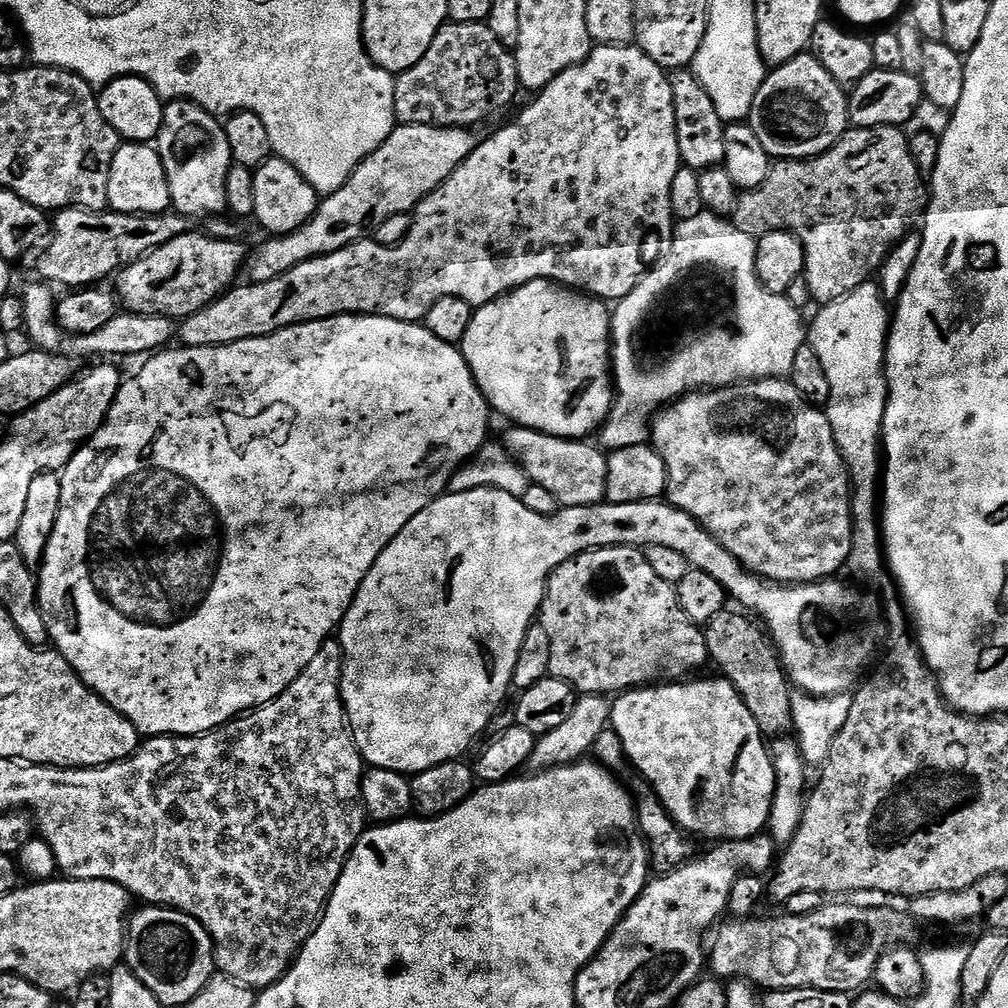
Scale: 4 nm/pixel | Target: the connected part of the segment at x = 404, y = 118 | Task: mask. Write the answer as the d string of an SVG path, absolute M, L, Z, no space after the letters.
M445 22L440 27L434 42L430 42L430 50L422 54L418 66L410 66L410 70L396 76L394 90L394 112L400 124L429 124L435 128L466 128L472 124L480 124L487 116L504 108L520 88L520 79L516 73L516 58L505 48L498 38L489 30L487 23L454 24Z

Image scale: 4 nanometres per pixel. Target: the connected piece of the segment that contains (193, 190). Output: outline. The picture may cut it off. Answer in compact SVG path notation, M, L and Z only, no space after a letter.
M169 100L164 106L160 133L154 141L170 186L171 211L177 216L211 218L228 212L226 174L234 163L223 123L192 100Z

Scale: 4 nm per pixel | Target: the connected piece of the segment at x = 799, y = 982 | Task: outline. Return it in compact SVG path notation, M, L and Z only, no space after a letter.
M827 904L801 916L783 914L777 920L732 918L729 924L721 923L711 933L706 948L711 975L728 982L740 977L760 990L813 988L819 992L856 994L875 977L884 952L917 943L918 924L907 911Z

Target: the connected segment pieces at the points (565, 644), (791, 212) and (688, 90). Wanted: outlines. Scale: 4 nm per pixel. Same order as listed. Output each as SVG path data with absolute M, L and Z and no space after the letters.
M594 548L591 552L583 552L581 556L576 556L573 560L568 560L562 566L555 568L552 575L548 577L548 587L544 589L544 600L540 603L538 622L546 630L546 635L550 637L549 676L566 682L575 688L577 693L586 696L619 694L633 688L652 686L657 682L680 682L691 677L695 673L692 672L695 668L702 667L704 663L707 665L710 660L701 625L690 622L690 618L682 614L682 606L678 606L674 585L670 582L662 582L662 578L654 574L650 562L646 562L643 551L638 548Z
M878 126L877 128L857 128L841 136L840 141L834 147L826 149L821 156L814 156L807 160L776 160L771 165L766 174L766 182L762 186L741 191L736 197L736 207L730 213L730 223L733 228L737 228L742 234L759 238L765 236L767 232L793 232L802 242L804 247L804 275L806 286L810 286L810 294L817 305L823 306L850 294L850 290L858 290L858 286L869 283L884 267L884 260L891 254L893 248L917 227L922 216L922 192L920 196L920 183L922 177L918 166L914 164L914 159L910 154L908 145L909 137L905 129L900 126Z
M676 70L668 76L670 94L674 94L674 126L678 138L678 154L683 167L703 170L719 168L723 165L726 154L726 138L724 130L726 122L714 110L714 102L710 102L710 94L698 82L695 72Z

